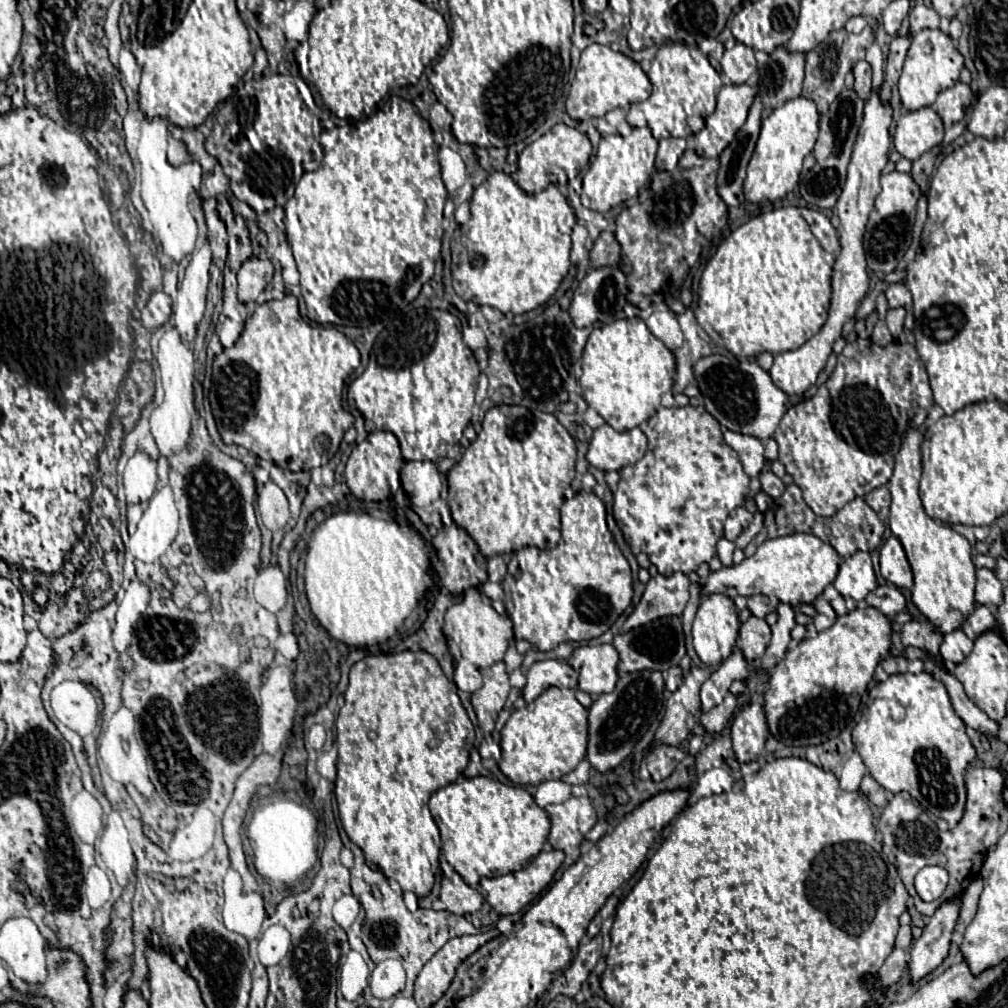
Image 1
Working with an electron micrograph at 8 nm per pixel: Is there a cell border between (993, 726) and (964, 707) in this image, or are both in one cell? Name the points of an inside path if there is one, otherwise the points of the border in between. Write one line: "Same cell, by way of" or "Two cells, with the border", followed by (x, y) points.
Same cell, by way of (976, 716)

